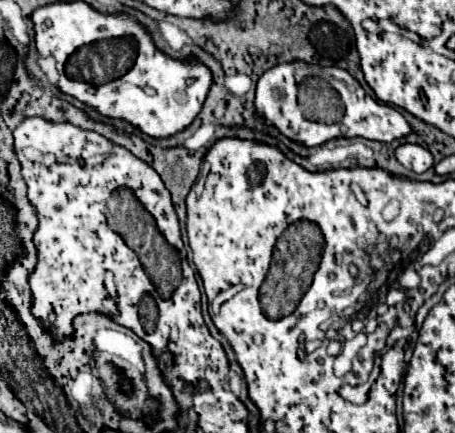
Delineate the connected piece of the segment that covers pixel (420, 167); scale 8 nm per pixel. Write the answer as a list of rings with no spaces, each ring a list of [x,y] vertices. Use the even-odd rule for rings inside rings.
[[[401,145],[401,147],[397,147],[395,155],[397,155],[397,161],[403,167],[407,167],[407,169],[411,169],[415,173],[421,173],[421,171],[427,171],[429,167],[433,167],[431,155],[427,151],[423,151],[423,149],[415,147],[415,145]]]

